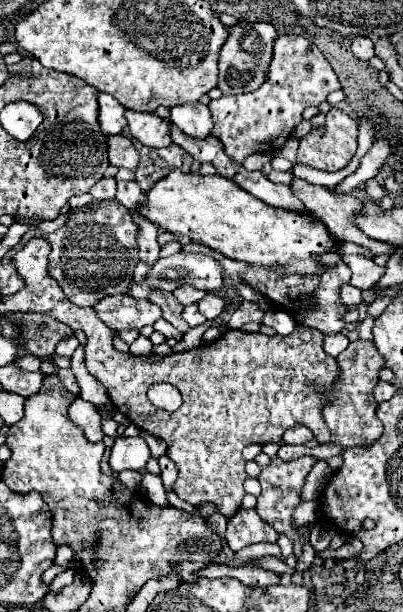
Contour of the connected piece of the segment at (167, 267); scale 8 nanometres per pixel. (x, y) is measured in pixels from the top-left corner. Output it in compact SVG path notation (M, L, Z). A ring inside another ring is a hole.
M178 252L168 258L160 258L148 272L146 284L150 288L158 288L164 292L172 292L178 286L192 284L194 288L204 288L208 292L216 292L222 288L222 272L218 260L208 254L198 252Z

